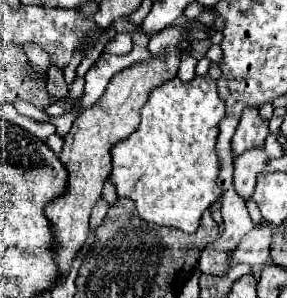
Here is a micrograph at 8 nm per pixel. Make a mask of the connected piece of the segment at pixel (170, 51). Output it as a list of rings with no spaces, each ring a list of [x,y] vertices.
[[[173,26],[161,30],[161,34],[155,34],[149,40],[149,60],[135,62],[127,68],[123,68],[119,74],[111,78],[111,82],[105,88],[105,94],[87,110],[79,114],[79,118],[73,122],[69,134],[63,138],[63,152],[59,154],[61,162],[69,170],[69,190],[49,202],[45,208],[45,216],[53,224],[53,236],[55,236],[55,260],[59,266],[59,278],[69,272],[75,252],[85,244],[85,238],[89,234],[89,216],[95,206],[95,202],[101,198],[103,182],[109,174],[109,150],[119,140],[127,138],[137,126],[139,126],[139,112],[143,104],[147,102],[149,92],[163,84],[165,80],[171,80],[177,74],[179,62],[181,62],[181,50],[177,42],[183,38],[183,34],[189,32],[189,26]]]

